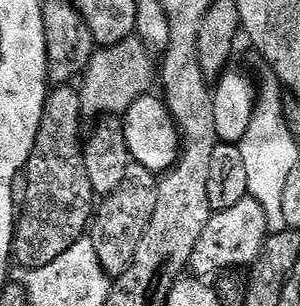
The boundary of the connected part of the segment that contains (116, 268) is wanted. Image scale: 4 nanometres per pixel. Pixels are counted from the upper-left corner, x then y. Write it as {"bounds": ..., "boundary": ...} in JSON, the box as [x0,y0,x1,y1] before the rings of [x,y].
{"bounds":[91,163,158,279],"boundary":[[[132,163],[127,167],[123,183],[96,206],[91,221],[91,236],[95,243],[95,255],[99,255],[99,263],[111,279],[121,277],[135,259],[139,239],[143,239],[143,231],[147,231],[151,223],[151,215],[155,215],[158,180],[158,174]]]}

